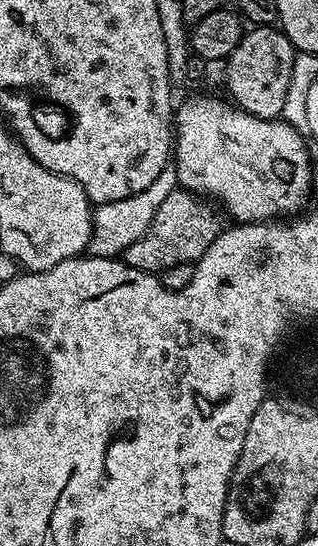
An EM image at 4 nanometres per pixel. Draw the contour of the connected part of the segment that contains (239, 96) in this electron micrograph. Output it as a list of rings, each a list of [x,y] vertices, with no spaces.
[[[274,25],[249,28],[224,61],[224,79],[231,102],[250,114],[279,118],[290,85],[295,54],[296,49],[281,28]]]

